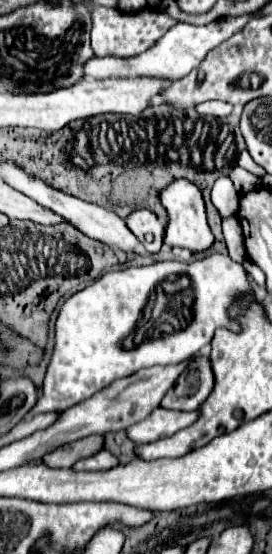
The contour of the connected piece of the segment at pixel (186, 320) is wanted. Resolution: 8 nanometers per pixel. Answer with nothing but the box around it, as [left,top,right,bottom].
[24,254,255,418]

